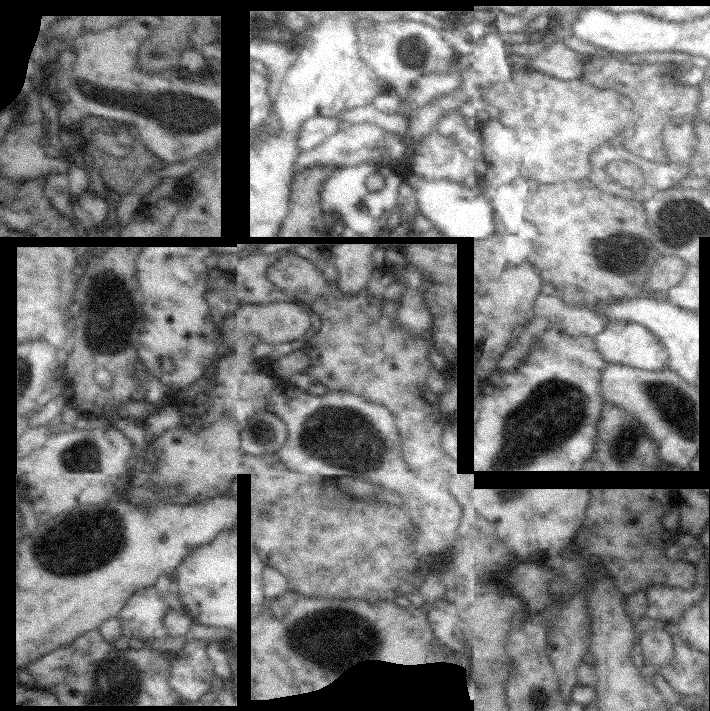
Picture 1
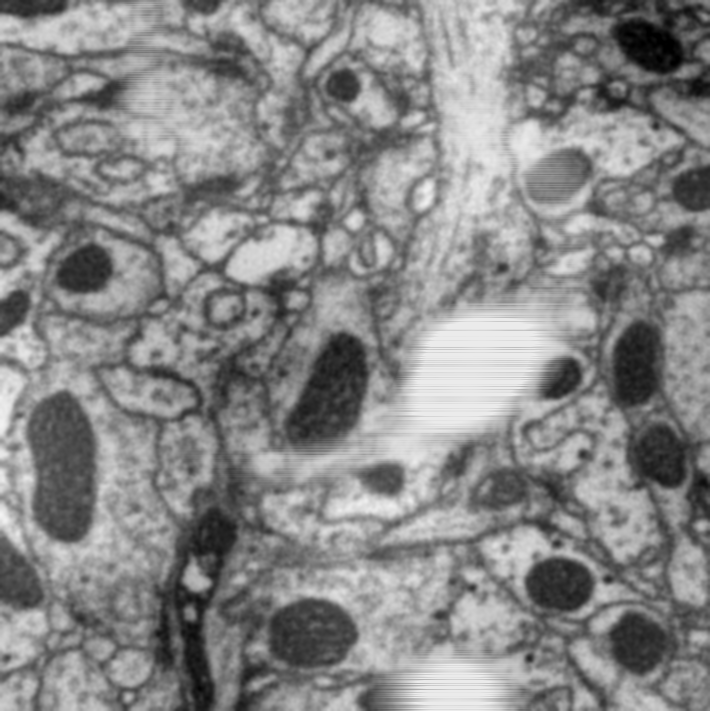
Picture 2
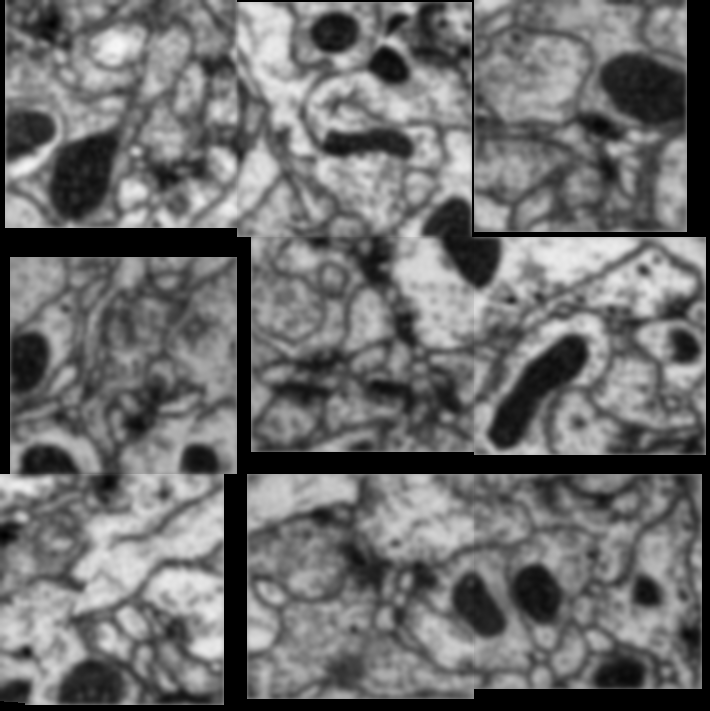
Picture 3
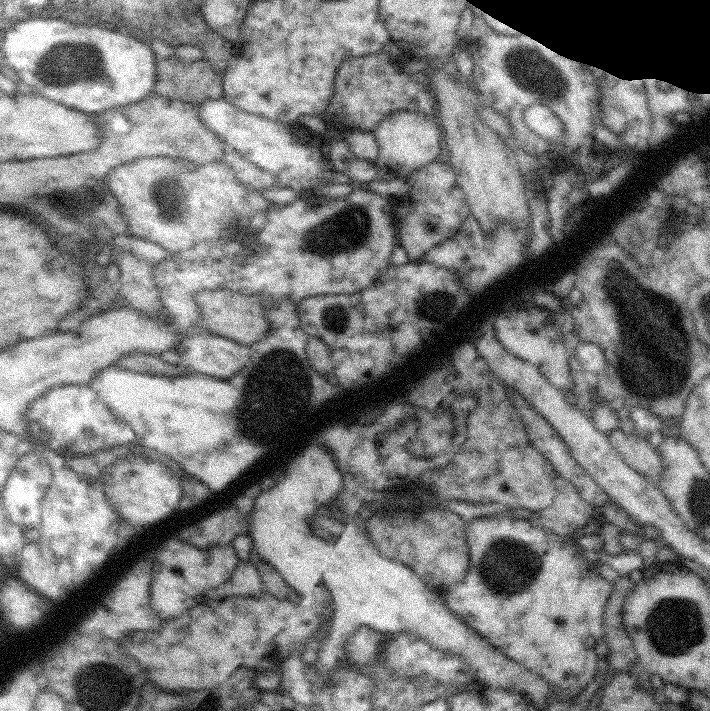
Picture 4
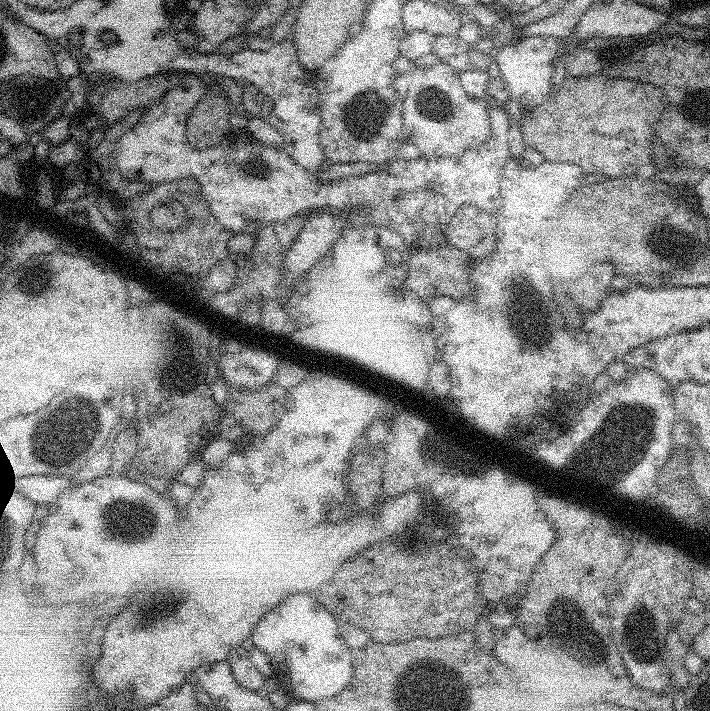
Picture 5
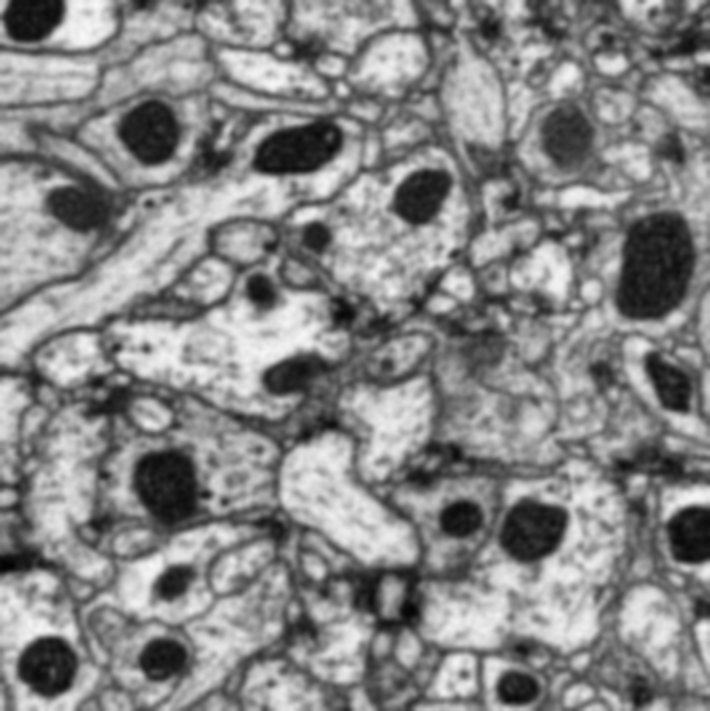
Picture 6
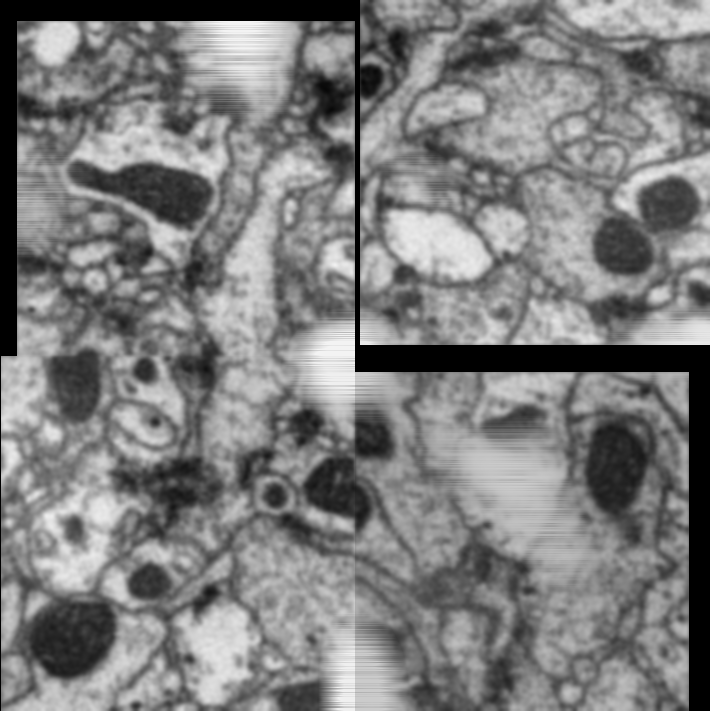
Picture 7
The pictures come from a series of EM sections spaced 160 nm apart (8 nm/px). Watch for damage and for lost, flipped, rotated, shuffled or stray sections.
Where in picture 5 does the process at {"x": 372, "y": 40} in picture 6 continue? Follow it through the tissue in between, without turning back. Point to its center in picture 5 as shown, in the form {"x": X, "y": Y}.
{"x": 422, "y": 15}

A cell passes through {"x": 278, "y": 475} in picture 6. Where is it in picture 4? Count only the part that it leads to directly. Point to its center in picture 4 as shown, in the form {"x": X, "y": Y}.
{"x": 365, "y": 588}

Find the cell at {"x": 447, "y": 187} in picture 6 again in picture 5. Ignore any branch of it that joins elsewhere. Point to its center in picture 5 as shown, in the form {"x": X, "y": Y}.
{"x": 249, "y": 187}

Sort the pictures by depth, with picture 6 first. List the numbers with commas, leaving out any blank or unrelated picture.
6, 4, 3, 5, 1, 7, 2

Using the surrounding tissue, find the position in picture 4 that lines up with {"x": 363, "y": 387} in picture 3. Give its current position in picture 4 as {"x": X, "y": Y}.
{"x": 331, "y": 529}

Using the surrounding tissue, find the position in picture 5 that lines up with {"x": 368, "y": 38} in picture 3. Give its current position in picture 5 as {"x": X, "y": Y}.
{"x": 403, "y": 119}

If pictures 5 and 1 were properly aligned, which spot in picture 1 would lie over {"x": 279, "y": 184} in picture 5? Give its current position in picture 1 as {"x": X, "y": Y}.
{"x": 255, "y": 124}

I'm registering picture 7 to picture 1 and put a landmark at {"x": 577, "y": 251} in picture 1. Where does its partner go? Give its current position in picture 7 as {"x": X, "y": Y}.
{"x": 573, "y": 244}

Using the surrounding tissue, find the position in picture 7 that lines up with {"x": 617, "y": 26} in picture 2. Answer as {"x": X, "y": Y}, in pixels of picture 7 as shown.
{"x": 109, "y": 46}

